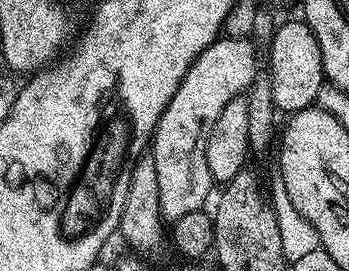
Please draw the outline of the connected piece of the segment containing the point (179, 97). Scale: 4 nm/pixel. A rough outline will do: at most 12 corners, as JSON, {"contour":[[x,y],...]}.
{"contour":[[223,35],[188,67],[149,155],[164,222],[206,206],[209,131],[260,63]]}

